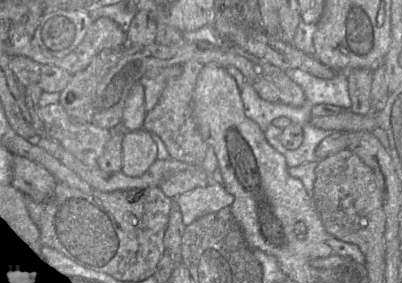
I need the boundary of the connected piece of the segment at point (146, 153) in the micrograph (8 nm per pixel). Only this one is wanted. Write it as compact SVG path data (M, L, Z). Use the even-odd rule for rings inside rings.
M143 128L126 132L121 148L121 172L126 176L141 176L157 160L157 145L151 133Z

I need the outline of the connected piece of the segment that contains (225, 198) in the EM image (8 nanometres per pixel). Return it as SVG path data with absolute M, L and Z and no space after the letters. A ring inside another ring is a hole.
M215 179L206 186L196 187L179 195L175 200L180 208L183 224L188 226L204 215L230 207L234 196L225 189L222 182Z

